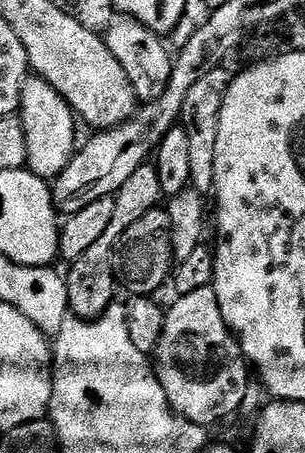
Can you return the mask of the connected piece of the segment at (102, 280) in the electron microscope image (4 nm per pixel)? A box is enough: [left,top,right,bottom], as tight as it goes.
[65,162,162,319]

